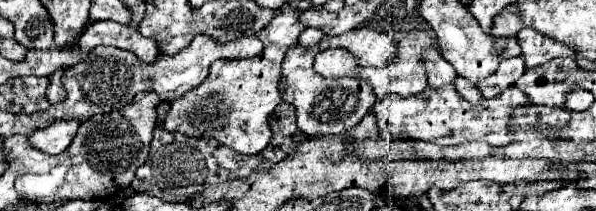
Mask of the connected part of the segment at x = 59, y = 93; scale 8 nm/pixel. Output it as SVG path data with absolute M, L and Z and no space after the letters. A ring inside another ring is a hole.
M62 69L56 71L54 75L50 75L50 87L48 87L48 99L50 99L50 103L58 103L58 101L64 99L64 89L62 89L60 77L62 77Z

